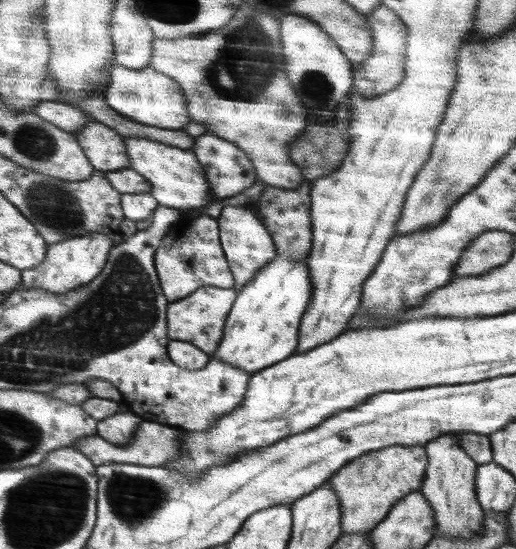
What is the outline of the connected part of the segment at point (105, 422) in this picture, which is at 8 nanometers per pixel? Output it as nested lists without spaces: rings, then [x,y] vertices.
[[[131,411],[115,414],[109,418],[100,420],[98,433],[113,442],[113,444],[128,444],[132,442],[136,431],[140,428],[141,419],[139,415],[133,414]]]

